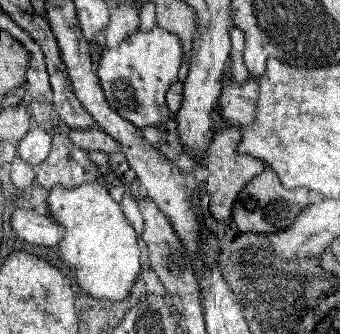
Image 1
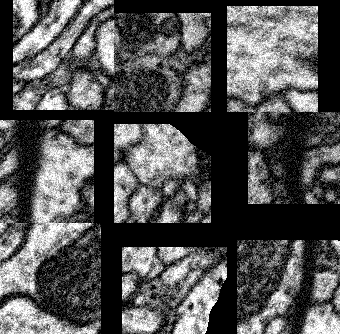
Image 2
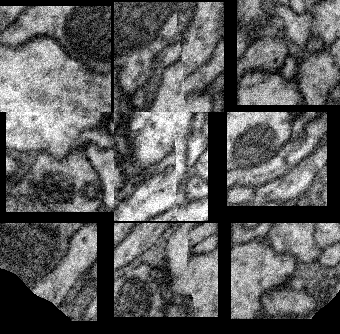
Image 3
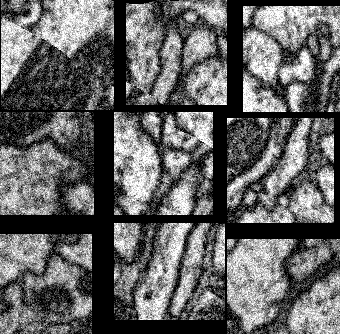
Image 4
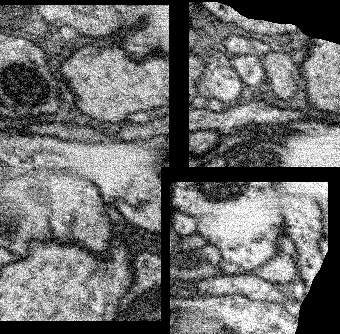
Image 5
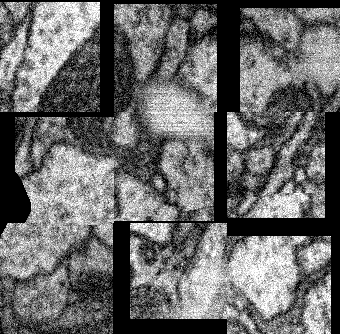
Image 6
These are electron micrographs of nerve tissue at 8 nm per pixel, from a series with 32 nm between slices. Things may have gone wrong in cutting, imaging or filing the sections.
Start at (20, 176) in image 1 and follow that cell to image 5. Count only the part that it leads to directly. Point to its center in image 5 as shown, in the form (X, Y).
(238, 46)

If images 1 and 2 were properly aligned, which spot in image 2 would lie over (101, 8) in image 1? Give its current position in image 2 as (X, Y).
(136, 194)

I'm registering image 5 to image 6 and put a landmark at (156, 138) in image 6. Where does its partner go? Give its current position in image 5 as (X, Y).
(156, 237)

